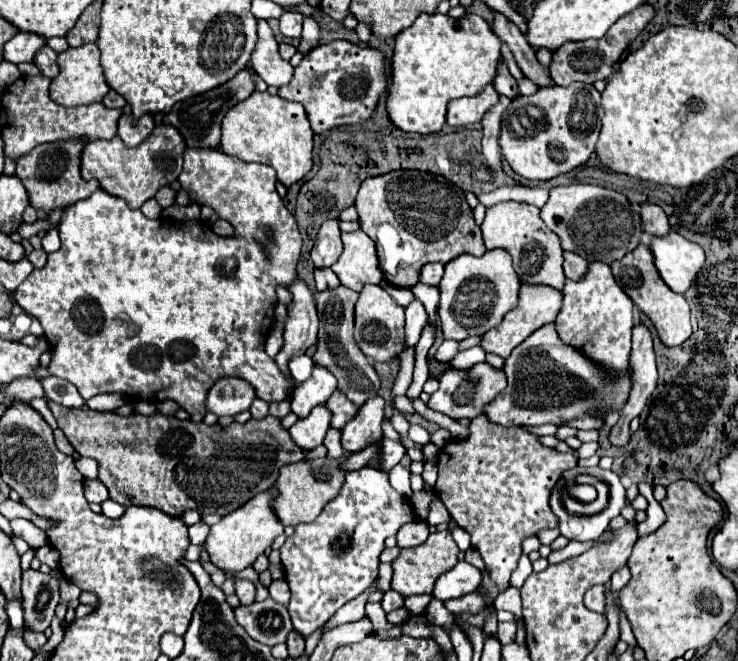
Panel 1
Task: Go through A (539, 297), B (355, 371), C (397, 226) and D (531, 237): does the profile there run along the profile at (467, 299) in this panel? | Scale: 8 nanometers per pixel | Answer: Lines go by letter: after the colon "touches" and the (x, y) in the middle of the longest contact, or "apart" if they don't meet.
A: touches (505, 313)
B: apart
C: touches (465, 253)
D: touches (511, 261)

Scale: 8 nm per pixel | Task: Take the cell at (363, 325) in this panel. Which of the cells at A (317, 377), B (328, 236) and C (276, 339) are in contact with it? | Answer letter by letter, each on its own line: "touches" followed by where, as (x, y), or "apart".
A: apart
B: apart
C: apart

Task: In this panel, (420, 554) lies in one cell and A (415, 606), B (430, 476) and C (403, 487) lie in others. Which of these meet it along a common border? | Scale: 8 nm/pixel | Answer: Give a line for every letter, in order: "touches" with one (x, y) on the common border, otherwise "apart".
A: touches (418, 594)
B: apart
C: apart

